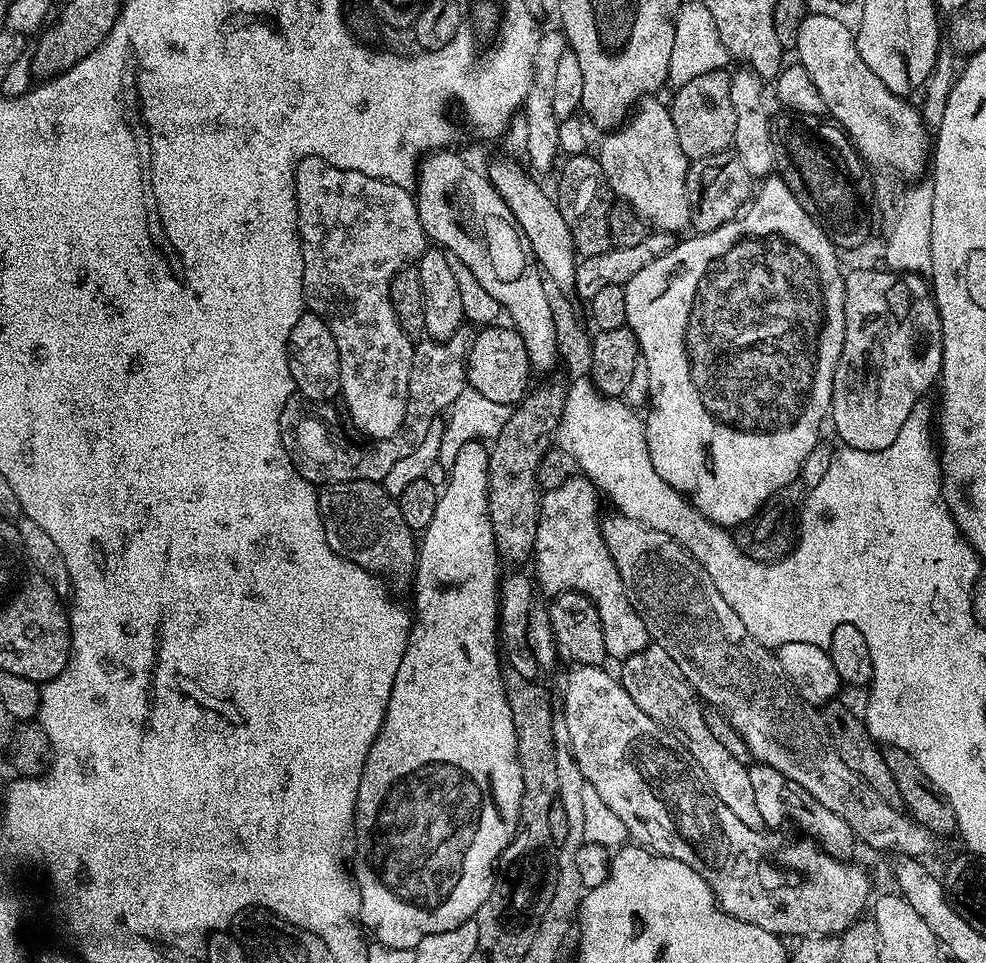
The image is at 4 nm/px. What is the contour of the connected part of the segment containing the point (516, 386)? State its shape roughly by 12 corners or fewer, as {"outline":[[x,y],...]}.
{"outline":[[484,326],[468,351],[467,387],[515,406],[534,369],[511,326]]}

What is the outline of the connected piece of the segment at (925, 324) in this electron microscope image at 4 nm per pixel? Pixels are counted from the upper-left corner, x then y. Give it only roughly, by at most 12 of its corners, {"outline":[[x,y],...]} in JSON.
{"outline":[[923,275],[844,277],[830,424],[886,450],[944,365]]}

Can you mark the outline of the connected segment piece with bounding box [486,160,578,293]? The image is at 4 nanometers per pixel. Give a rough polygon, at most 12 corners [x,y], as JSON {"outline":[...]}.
{"outline":[[494,161],[486,175],[541,273],[576,286],[578,253],[555,199],[531,171]]}

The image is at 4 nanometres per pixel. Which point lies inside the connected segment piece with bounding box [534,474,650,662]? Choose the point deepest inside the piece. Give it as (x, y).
(571, 555)

